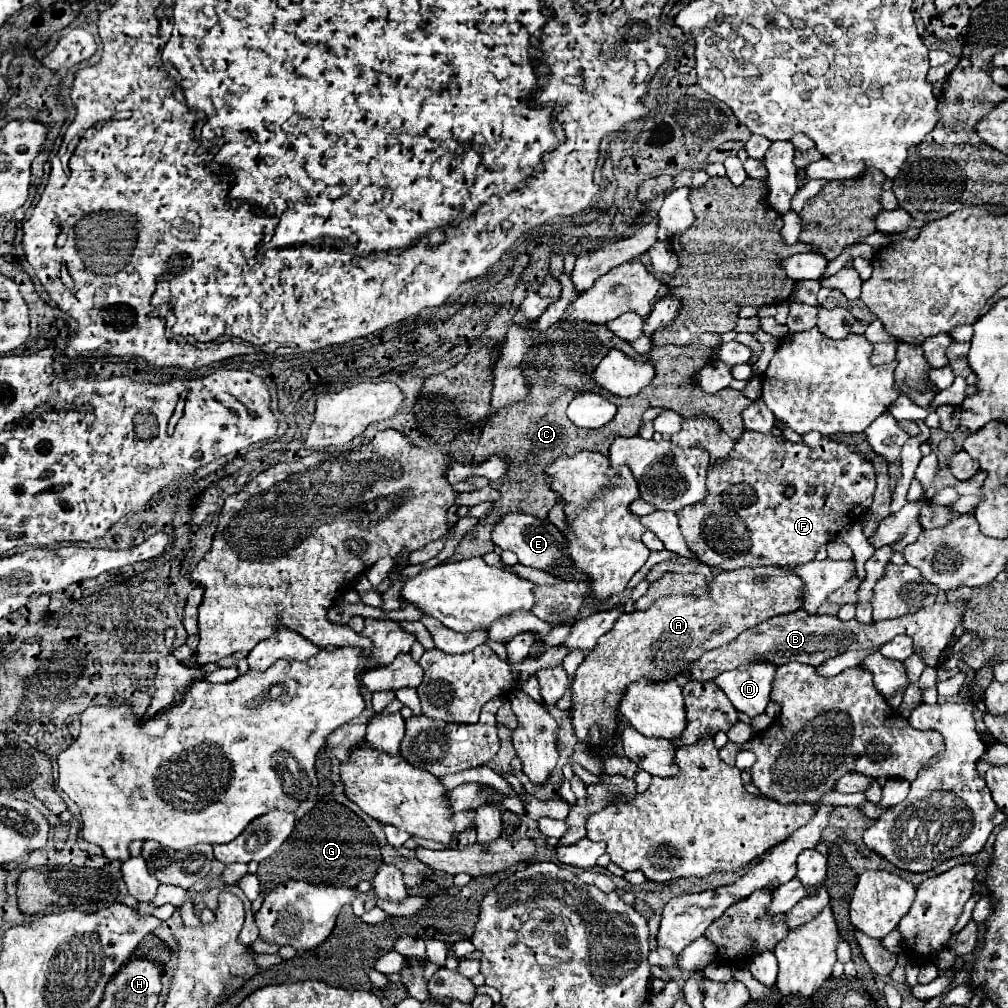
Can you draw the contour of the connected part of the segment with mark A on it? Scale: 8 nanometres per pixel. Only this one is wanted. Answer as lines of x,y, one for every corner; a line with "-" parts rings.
758,566
758,568
740,568
732,572
720,572
708,580
708,594
676,594
676,596
660,596
650,608
634,610
630,614
622,614
610,632
606,632
596,648
584,658
580,668
576,670
572,690
572,722
574,732
580,742
588,740
588,728
592,724
600,724
602,742
608,742
618,732
618,702
626,692
628,684
636,682
642,676
650,680
670,680
680,672
688,672
688,664
702,656
704,652
734,640
746,628
756,626
778,614
788,614
800,610
804,604
804,582
798,574
790,572
786,566

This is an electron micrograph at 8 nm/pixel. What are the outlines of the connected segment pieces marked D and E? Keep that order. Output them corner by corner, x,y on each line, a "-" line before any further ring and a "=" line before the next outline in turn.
756,662
732,672
722,672
714,682
738,712
754,718
762,714
770,702
770,684
774,680
774,672
776,666
=
510,512
504,514
492,530
492,542
494,546
498,546
500,550
510,550
518,556
518,562
524,566
532,566
532,568
540,568
540,570
550,570
556,562
556,558
562,556
562,546
564,546
564,536
562,532
552,526
552,524
544,524
540,518
530,516
530,514
522,514
522,512

